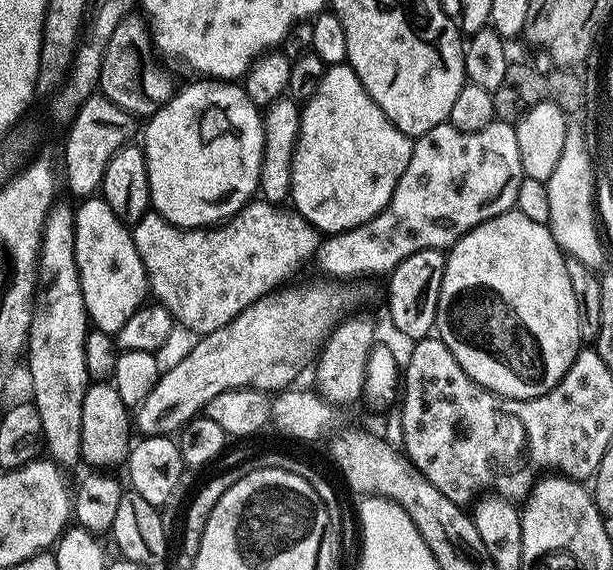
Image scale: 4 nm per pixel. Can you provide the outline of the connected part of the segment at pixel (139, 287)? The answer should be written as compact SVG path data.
M89 197L82 207L76 208L74 217L74 261L77 263L78 279L81 282L81 297L85 304L88 322L98 331L115 333L146 302L147 280L145 266L139 257L137 247L133 243L130 228L111 213L111 205L107 205L100 197Z

